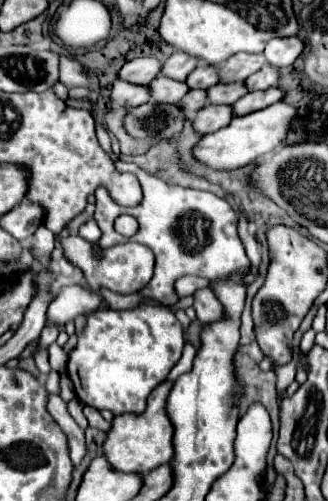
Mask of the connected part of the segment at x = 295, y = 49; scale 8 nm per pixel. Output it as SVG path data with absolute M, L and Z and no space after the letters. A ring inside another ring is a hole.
M292 35L292 37L278 37L278 39L272 39L266 49L264 49L264 55L268 59L270 65L274 67L288 67L292 65L298 55L304 51L306 43L300 35Z

